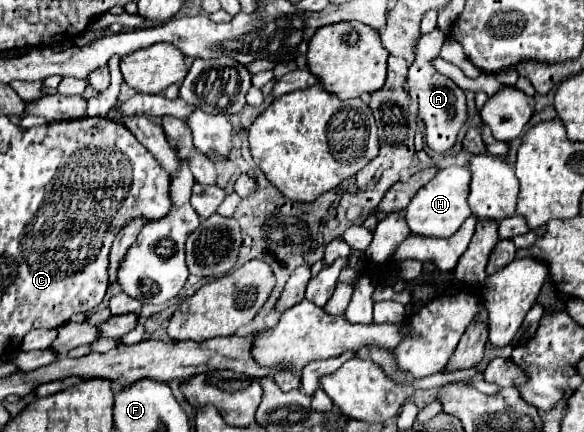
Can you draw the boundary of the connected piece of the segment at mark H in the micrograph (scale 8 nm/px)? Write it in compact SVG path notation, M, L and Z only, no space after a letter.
M450 166L450 168L438 170L436 176L414 194L414 198L406 208L406 222L410 232L416 236L430 236L430 238L452 236L460 228L460 224L472 214L466 202L470 192L468 186L470 186L470 170L466 166L464 168Z

